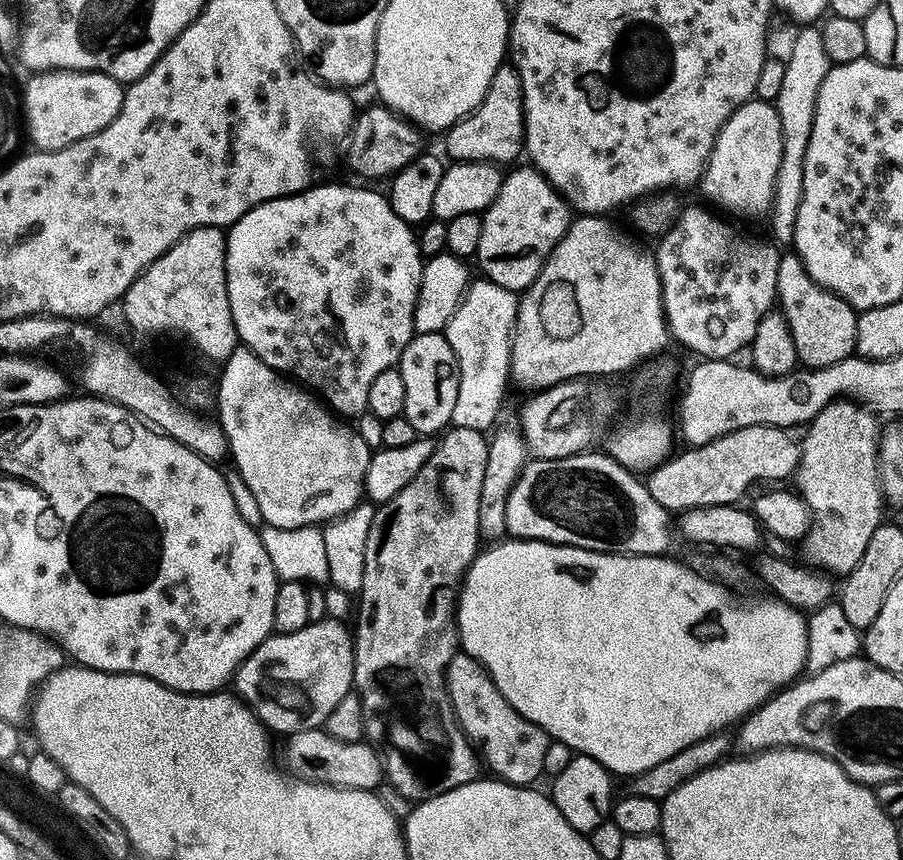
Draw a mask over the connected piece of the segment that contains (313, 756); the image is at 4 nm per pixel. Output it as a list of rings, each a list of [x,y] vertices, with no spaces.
[[[323,727],[307,728],[291,733],[284,744],[282,764],[291,775],[321,784],[333,784],[335,788],[353,788],[371,792],[379,789],[385,779],[385,765],[380,765],[380,756],[364,740],[342,742]]]

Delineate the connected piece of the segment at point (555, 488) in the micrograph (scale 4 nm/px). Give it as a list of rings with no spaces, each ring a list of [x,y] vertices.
[[[591,451],[580,452],[576,456],[567,456],[561,460],[529,459],[520,471],[520,477],[514,482],[510,494],[506,498],[506,526],[507,535],[518,540],[541,540],[547,544],[565,544],[575,548],[585,548],[595,552],[611,552],[618,556],[663,556],[671,553],[672,532],[674,536],[674,520],[670,512],[659,505],[650,494],[647,483],[638,478],[637,473],[624,468],[614,457],[609,455],[592,456]]]

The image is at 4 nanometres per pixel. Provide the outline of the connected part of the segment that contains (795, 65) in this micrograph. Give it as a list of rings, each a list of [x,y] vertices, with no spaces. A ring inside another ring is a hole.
[[[804,26],[799,31],[800,33],[792,40],[792,53],[784,60],[785,74],[782,90],[774,101],[782,126],[782,162],[778,162],[778,174],[774,182],[770,209],[770,217],[772,216],[770,236],[780,246],[788,246],[792,243],[792,234],[798,216],[798,202],[802,202],[802,170],[806,158],[806,146],[810,146],[810,130],[814,122],[818,90],[830,67],[826,50],[822,50],[819,27]]]

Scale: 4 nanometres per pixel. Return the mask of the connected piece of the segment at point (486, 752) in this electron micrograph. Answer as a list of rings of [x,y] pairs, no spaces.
[[[462,650],[450,658],[444,672],[444,684],[448,687],[448,697],[456,720],[460,723],[460,731],[472,741],[483,767],[487,771],[489,768],[493,777],[505,780],[508,784],[535,785],[536,779],[545,775],[543,762],[549,736],[534,726],[534,722],[522,718],[522,714],[518,714],[518,710],[514,710],[514,706],[502,698],[488,671]]]

